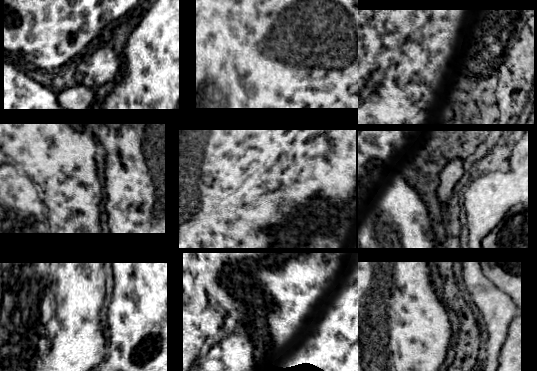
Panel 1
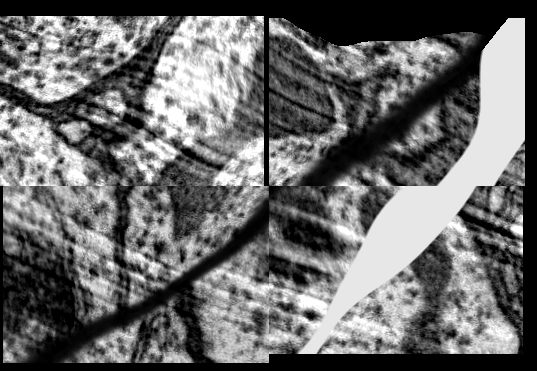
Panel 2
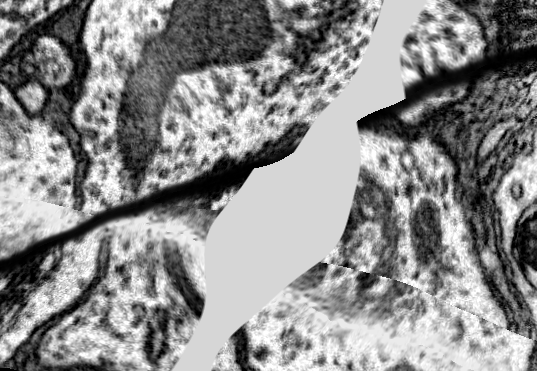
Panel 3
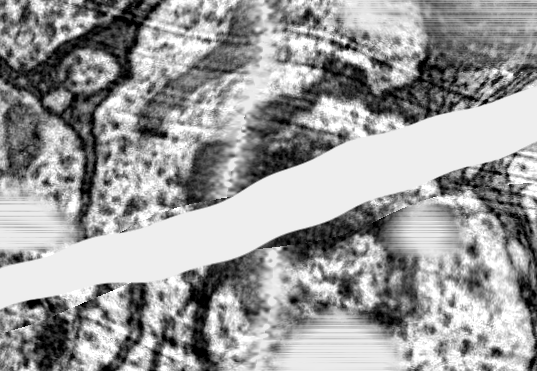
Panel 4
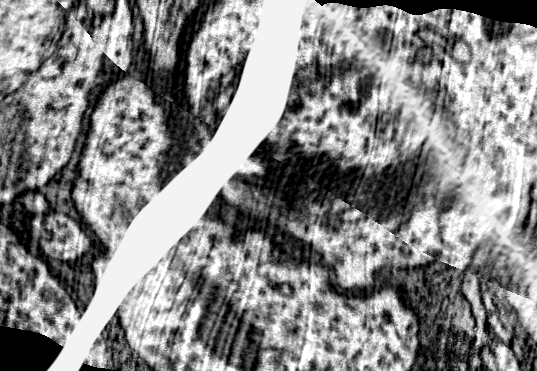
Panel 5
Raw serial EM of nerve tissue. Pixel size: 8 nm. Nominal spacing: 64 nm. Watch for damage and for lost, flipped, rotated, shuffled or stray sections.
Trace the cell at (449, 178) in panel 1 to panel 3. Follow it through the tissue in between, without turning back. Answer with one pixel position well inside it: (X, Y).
(492, 139)

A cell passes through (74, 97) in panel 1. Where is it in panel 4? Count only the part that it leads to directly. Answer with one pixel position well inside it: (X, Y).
(58, 101)

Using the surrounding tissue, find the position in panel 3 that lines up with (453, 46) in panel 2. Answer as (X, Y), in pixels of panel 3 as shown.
(472, 8)

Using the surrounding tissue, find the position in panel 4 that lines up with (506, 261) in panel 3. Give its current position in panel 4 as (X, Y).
(533, 255)

